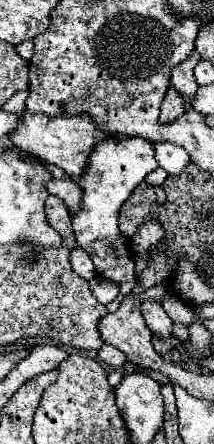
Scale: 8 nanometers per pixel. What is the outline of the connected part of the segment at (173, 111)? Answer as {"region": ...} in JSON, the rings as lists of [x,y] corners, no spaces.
{"region":[[[169,85],[163,105],[161,105],[161,121],[169,123],[169,121],[181,117],[183,113],[185,113],[185,99],[179,93],[175,93],[175,89]]]}

